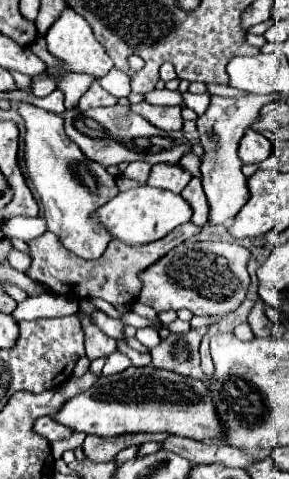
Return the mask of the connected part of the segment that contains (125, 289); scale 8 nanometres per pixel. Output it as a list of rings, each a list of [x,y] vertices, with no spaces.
[[[184,223],[182,227],[176,227],[174,231],[170,231],[170,235],[166,235],[166,239],[158,239],[154,243],[146,243],[140,247],[130,247],[118,239],[112,239],[108,243],[104,255],[94,261],[80,259],[72,251],[66,251],[66,247],[62,247],[60,239],[54,233],[46,231],[42,237],[30,241],[32,265],[26,271],[26,275],[44,283],[56,295],[64,295],[70,299],[100,297],[112,305],[126,305],[126,303],[134,301],[140,293],[140,281],[138,281],[136,273],[150,267],[152,263],[156,263],[162,255],[166,255],[170,249],[174,249],[188,237],[196,235],[198,231],[200,231],[200,227],[196,227],[194,223]]]

